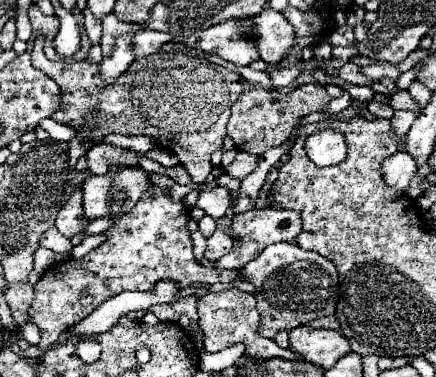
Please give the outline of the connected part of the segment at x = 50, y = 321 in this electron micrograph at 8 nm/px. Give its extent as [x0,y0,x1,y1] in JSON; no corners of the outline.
[29,186,245,348]

